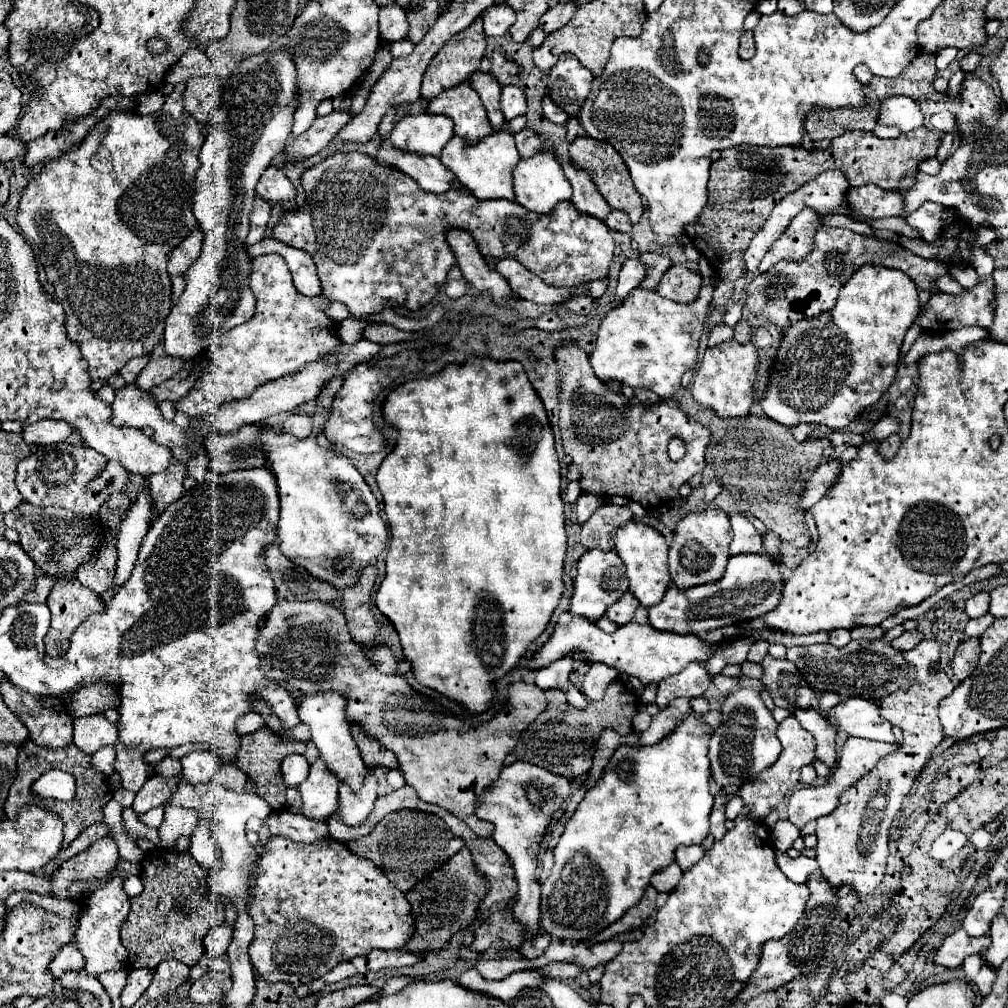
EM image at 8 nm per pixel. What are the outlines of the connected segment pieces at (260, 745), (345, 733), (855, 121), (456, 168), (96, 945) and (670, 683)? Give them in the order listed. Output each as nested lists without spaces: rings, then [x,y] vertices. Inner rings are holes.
[[[261,727],[259,731],[255,733],[249,733],[249,735],[243,735],[241,737],[241,749],[239,749],[239,761],[237,765],[241,767],[241,771],[249,773],[249,777],[257,783],[257,795],[261,799],[265,799],[273,811],[283,811],[285,809],[285,783],[283,783],[283,777],[281,777],[281,761],[287,757],[287,755],[293,755],[293,753],[305,753],[305,743],[301,741],[283,741],[281,737],[277,737],[269,727]]]
[[[315,693],[301,699],[297,707],[299,719],[309,725],[311,729],[311,741],[319,749],[319,757],[325,761],[327,769],[335,777],[339,777],[341,783],[349,785],[353,791],[361,789],[361,783],[365,781],[365,773],[369,771],[363,763],[359,749],[351,737],[351,725],[345,719],[345,697],[341,693]]]
[[[815,109],[807,117],[807,133],[813,141],[835,139],[847,131],[871,131],[877,121],[877,111],[869,109]]]
[[[499,131],[493,133],[485,139],[481,139],[481,143],[471,145],[461,139],[461,137],[453,137],[443,153],[441,153],[441,163],[451,169],[455,173],[455,177],[477,197],[477,199],[509,199],[515,201],[515,193],[513,193],[513,169],[517,167],[519,161],[519,153],[515,149],[515,139],[509,131]]]
[[[121,873],[119,877],[115,877],[109,885],[105,885],[103,889],[95,891],[87,901],[85,901],[85,909],[83,915],[79,919],[77,931],[73,935],[73,939],[69,941],[71,945],[77,945],[77,949],[85,955],[85,971],[93,973],[93,977],[99,977],[105,971],[119,971],[125,969],[125,957],[127,951],[121,945],[119,939],[119,927],[121,921],[127,917],[129,913],[129,897],[123,893],[121,883],[123,877],[127,873]]]
[[[693,661],[681,673],[671,675],[659,683],[655,703],[659,707],[665,707],[675,697],[689,697],[689,699],[699,697],[705,693],[709,683],[711,683],[711,677],[709,677],[707,669],[701,663]]]

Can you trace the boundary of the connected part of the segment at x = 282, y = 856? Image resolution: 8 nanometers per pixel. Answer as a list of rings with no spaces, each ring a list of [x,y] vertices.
[[[271,837],[263,849],[263,853],[259,855],[259,861],[257,861],[257,869],[255,869],[255,883],[257,887],[253,889],[255,893],[255,899],[249,907],[249,915],[251,919],[255,921],[255,939],[251,941],[249,945],[249,957],[251,957],[251,963],[255,967],[255,971],[265,979],[265,981],[287,981],[291,985],[303,985],[303,983],[309,983],[317,977],[323,977],[327,971],[331,971],[335,963],[341,963],[341,961],[349,961],[357,955],[367,955],[371,949],[401,949],[407,945],[409,937],[413,937],[413,915],[411,915],[411,905],[407,901],[407,897],[387,879],[387,875],[377,869],[377,865],[373,865],[373,861],[369,859],[363,859],[363,857],[357,857],[353,855],[345,843],[341,841],[333,841],[331,837],[325,837],[317,843],[311,843],[311,845],[303,845],[303,843],[295,843],[295,841],[289,841],[285,837]]]

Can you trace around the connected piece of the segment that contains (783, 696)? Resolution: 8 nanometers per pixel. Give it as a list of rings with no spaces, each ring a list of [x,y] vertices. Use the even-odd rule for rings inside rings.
[[[771,655],[761,663],[765,669],[763,685],[771,693],[777,707],[785,709],[809,709],[811,701],[817,697],[813,687],[801,677],[799,669],[791,661],[779,661]]]

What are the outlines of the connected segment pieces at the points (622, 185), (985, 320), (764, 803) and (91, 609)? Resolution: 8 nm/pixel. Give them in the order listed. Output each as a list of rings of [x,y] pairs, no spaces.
[[[577,137],[571,147],[569,147],[569,157],[573,159],[573,163],[581,169],[587,169],[591,179],[595,181],[599,193],[605,197],[605,201],[613,207],[613,209],[619,209],[619,211],[625,211],[631,219],[631,223],[639,223],[641,215],[643,215],[643,201],[641,201],[641,195],[637,193],[633,181],[631,181],[631,175],[629,175],[629,169],[627,165],[623,163],[621,155],[609,145],[609,143],[603,143],[603,141],[597,141],[597,139],[591,139],[591,137]]]
[[[980,277],[977,287],[964,289],[961,297],[953,297],[947,293],[933,295],[923,309],[923,315],[919,317],[919,325],[925,331],[961,329],[961,327],[975,327],[975,325],[989,329],[993,323],[993,309],[991,309],[993,299],[995,299],[995,286],[992,277]]]
[[[789,715],[789,719],[779,723],[777,739],[783,745],[783,751],[781,751],[777,763],[741,787],[741,797],[743,797],[745,805],[749,807],[749,817],[753,817],[753,821],[761,821],[773,809],[777,809],[777,805],[787,797],[787,793],[799,783],[801,767],[811,765],[815,759],[815,739],[807,729],[803,729],[803,725],[795,719],[795,715]]]
[[[75,577],[59,579],[47,599],[51,609],[51,627],[45,637],[45,649],[51,657],[59,657],[67,651],[73,631],[89,615],[103,611],[103,601],[97,593],[83,587]]]

